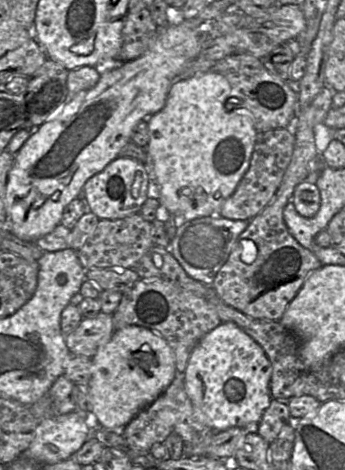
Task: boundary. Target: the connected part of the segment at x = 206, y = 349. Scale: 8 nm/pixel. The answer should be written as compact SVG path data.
M221 322L205 334L193 348L183 372L186 393L200 423L213 431L243 427L248 433L258 433L257 425L270 404L271 374L272 366L262 347L233 322Z

